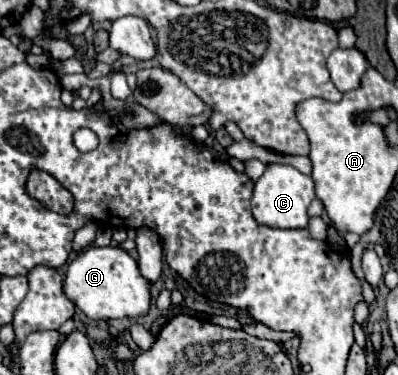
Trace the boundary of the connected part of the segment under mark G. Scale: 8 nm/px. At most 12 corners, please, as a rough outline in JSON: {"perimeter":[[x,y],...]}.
{"perimeter":[[84,248],[64,294],[92,320],[150,312],[152,284],[120,248]]}

